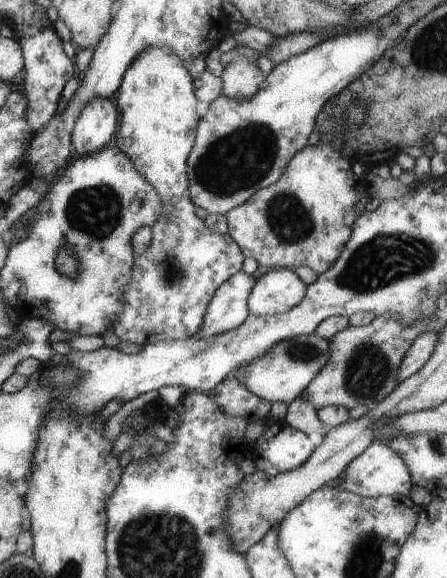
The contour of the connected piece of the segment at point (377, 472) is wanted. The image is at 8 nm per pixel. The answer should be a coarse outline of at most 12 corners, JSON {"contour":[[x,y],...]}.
{"contour":[[375,441],[338,485],[363,497],[407,498],[410,467]]}

